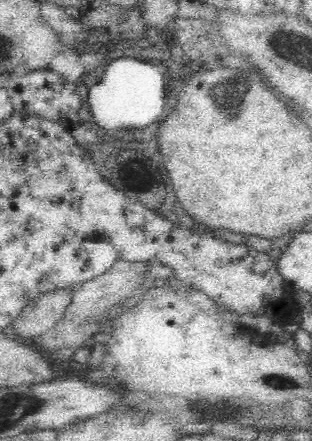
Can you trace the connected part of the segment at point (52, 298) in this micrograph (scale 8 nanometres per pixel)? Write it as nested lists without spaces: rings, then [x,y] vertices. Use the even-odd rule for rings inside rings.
[[[56,290],[39,296],[19,312],[9,326],[9,333],[19,340],[35,343],[41,334],[63,317],[71,297],[70,292]]]

